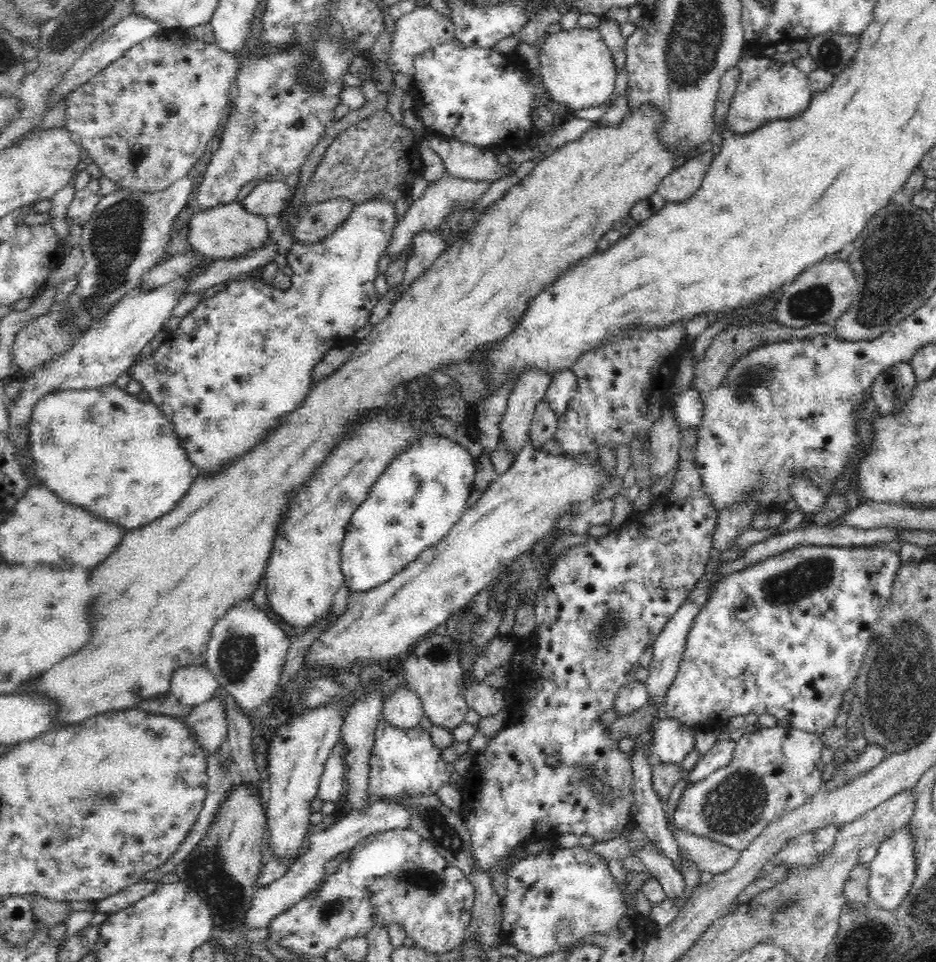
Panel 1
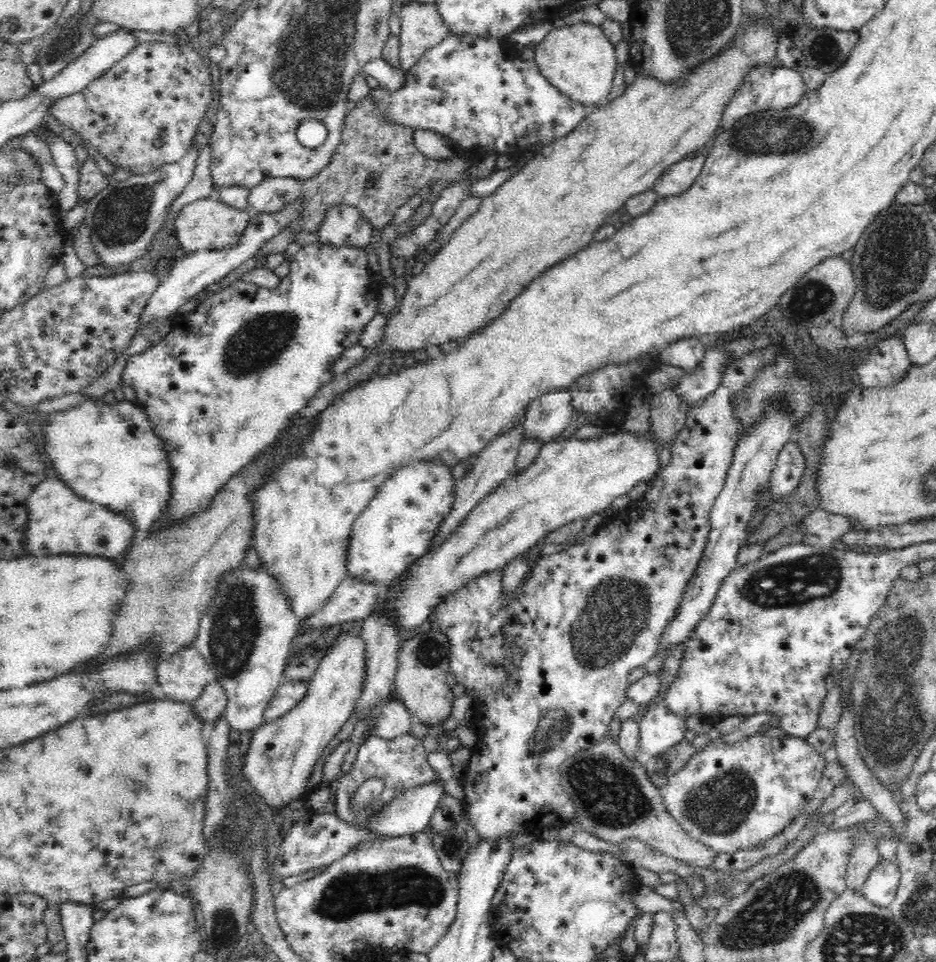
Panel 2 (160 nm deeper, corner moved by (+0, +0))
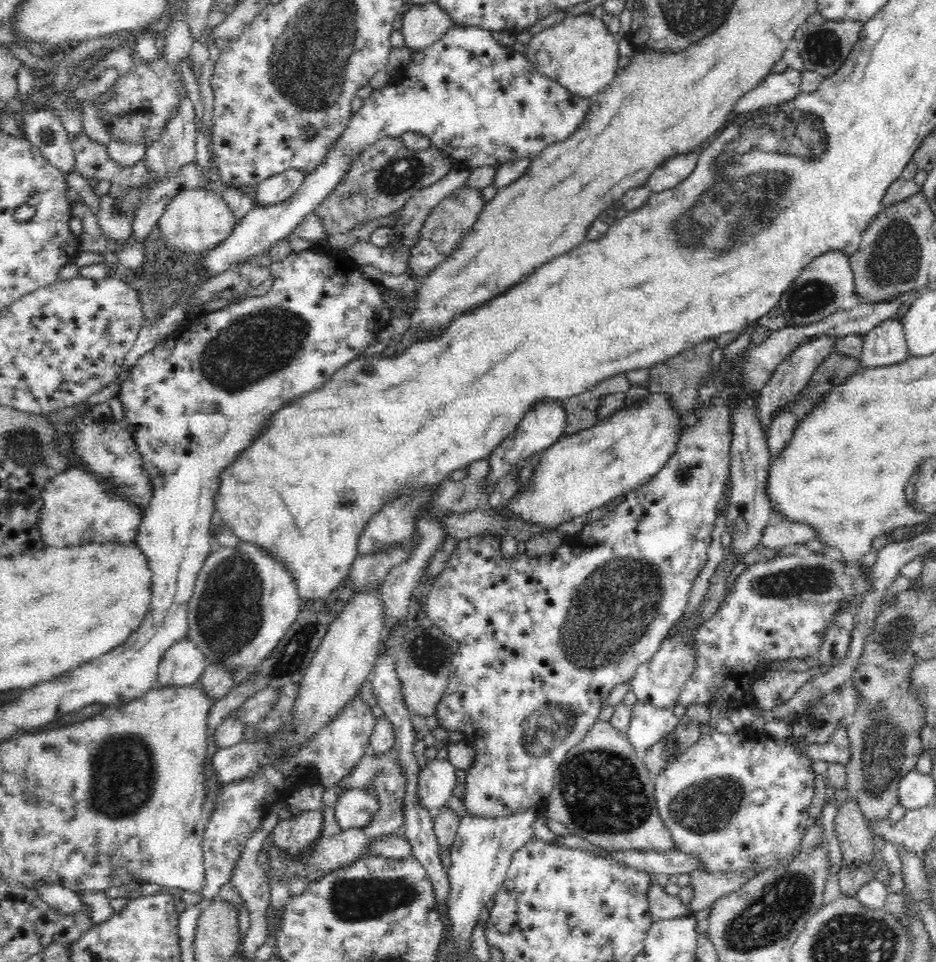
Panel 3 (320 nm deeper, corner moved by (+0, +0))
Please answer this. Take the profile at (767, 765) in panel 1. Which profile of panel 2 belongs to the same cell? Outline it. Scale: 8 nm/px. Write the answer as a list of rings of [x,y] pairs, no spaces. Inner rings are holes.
[[[760,730],[732,744],[724,743],[722,736],[714,733],[706,747],[692,754],[687,762],[678,774],[668,778],[668,784],[662,788],[664,803],[670,816],[679,822],[690,838],[716,853],[761,848],[792,827],[794,820],[811,804],[827,766],[823,753],[808,744],[805,738],[791,735],[770,737],[762,735]]]

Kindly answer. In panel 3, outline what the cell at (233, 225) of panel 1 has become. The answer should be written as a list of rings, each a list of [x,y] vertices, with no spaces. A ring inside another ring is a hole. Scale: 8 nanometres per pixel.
[[[210,188],[184,189],[166,204],[165,211],[157,222],[162,238],[172,248],[194,259],[216,248],[226,240],[237,225],[235,216],[222,196]]]

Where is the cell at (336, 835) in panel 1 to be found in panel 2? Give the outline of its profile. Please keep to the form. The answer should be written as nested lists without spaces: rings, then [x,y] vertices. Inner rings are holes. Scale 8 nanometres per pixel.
[[[444,781],[428,782],[428,784],[406,790],[378,815],[372,817],[364,828],[378,836],[392,837],[428,830],[437,805],[445,796],[444,783]]]

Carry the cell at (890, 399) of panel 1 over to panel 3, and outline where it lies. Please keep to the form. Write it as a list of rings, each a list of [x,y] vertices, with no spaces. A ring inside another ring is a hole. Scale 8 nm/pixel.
[[[888,318],[863,336],[862,369],[889,367],[904,362],[910,356],[899,318]]]

